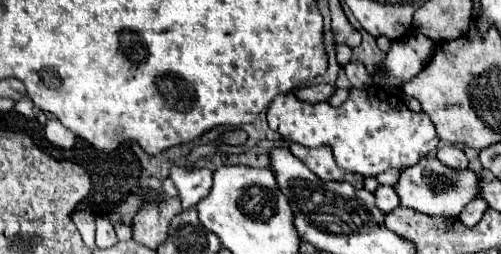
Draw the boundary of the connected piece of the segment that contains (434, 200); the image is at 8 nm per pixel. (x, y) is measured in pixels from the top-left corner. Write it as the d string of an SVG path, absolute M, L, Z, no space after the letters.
M428 156L428 158L422 158L416 166L402 170L394 190L400 198L400 206L404 206L404 208L412 208L412 210L418 210L424 214L448 214L448 216L452 216L452 214L460 214L460 210L470 200L478 198L476 178L478 176L474 170L464 170L464 174L456 174L456 170L448 170L434 156Z

